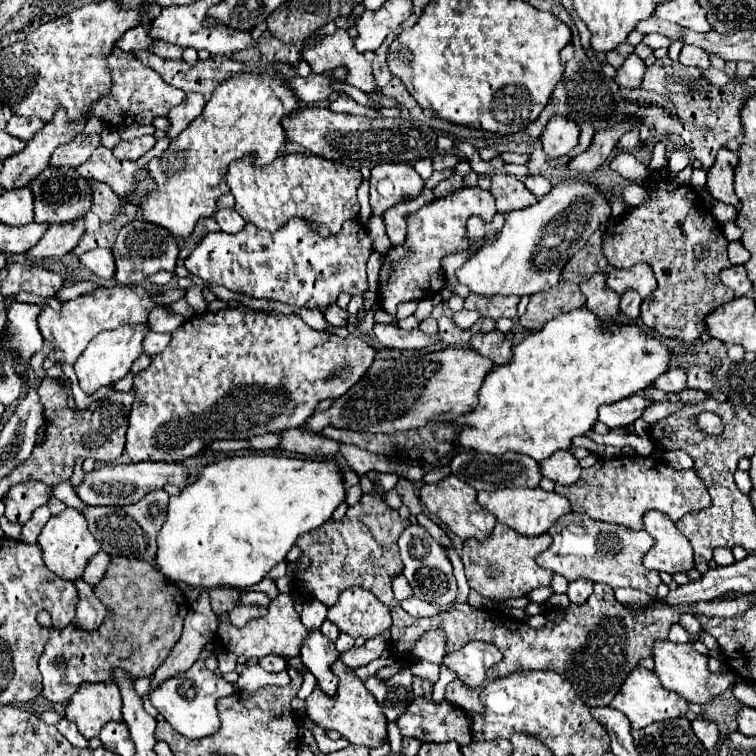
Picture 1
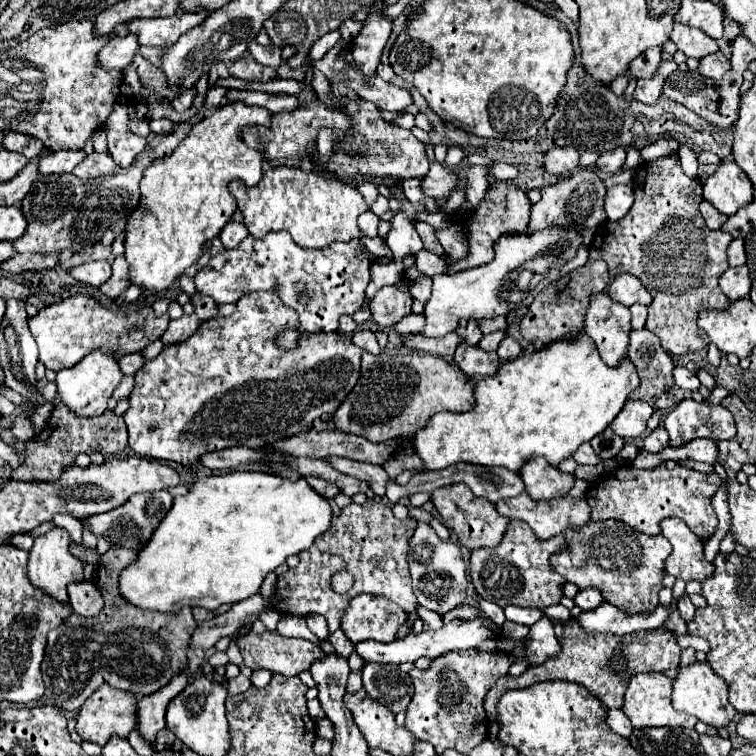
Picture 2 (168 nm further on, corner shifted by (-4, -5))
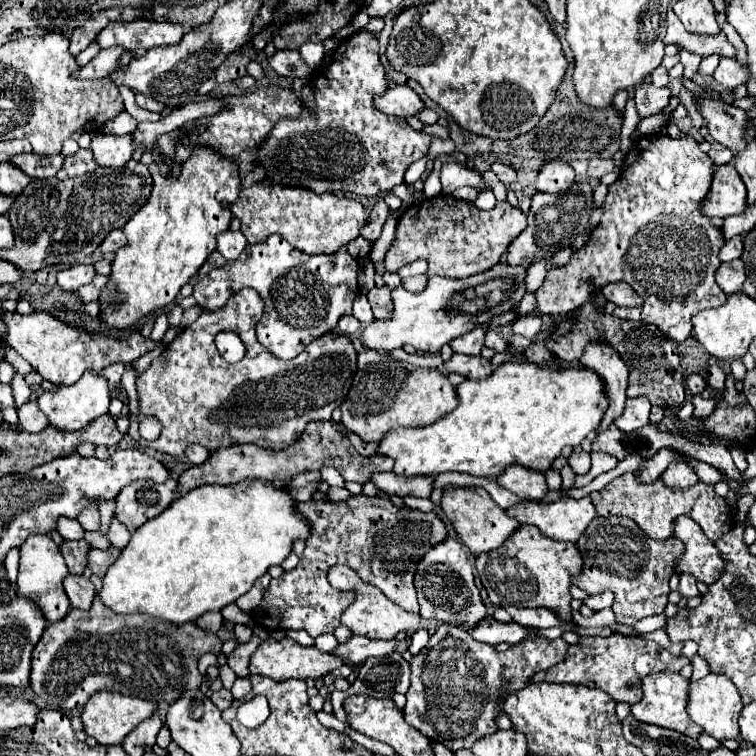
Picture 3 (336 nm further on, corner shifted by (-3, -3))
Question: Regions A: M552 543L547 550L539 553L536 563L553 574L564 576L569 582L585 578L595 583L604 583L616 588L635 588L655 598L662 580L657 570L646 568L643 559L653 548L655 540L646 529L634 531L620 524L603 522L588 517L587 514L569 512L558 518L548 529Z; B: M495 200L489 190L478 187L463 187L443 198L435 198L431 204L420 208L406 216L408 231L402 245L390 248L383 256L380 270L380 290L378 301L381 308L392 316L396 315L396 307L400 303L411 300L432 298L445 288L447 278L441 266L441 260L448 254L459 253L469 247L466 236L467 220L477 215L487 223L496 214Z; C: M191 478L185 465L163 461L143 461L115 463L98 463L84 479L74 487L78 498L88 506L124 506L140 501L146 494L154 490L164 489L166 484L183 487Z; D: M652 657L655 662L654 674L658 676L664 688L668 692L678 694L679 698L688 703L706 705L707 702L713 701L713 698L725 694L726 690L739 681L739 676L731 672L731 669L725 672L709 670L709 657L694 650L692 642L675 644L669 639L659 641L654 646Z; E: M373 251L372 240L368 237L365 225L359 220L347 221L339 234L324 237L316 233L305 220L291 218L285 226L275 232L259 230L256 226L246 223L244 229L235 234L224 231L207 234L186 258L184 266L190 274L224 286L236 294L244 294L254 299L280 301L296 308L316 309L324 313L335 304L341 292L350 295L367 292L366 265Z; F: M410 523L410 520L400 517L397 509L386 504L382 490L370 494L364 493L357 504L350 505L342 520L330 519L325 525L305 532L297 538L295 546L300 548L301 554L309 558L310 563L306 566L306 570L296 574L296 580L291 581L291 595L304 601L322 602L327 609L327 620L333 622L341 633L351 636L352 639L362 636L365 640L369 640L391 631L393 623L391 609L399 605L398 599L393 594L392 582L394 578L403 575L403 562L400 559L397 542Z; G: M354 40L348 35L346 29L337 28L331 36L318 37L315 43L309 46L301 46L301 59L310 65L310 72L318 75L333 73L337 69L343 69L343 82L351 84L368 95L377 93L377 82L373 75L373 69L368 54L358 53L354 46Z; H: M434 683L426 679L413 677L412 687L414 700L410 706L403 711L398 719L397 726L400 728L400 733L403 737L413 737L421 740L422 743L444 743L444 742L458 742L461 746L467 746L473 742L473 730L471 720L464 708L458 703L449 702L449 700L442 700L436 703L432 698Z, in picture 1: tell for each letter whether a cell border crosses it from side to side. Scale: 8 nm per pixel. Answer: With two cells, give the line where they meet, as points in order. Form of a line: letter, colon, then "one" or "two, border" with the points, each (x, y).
A: one
B: one
C: one
D: one
E: one
F: two, border (391, 608), (379, 601), (368, 589), (352, 586), (345, 589), (327, 609)
G: one
H: one

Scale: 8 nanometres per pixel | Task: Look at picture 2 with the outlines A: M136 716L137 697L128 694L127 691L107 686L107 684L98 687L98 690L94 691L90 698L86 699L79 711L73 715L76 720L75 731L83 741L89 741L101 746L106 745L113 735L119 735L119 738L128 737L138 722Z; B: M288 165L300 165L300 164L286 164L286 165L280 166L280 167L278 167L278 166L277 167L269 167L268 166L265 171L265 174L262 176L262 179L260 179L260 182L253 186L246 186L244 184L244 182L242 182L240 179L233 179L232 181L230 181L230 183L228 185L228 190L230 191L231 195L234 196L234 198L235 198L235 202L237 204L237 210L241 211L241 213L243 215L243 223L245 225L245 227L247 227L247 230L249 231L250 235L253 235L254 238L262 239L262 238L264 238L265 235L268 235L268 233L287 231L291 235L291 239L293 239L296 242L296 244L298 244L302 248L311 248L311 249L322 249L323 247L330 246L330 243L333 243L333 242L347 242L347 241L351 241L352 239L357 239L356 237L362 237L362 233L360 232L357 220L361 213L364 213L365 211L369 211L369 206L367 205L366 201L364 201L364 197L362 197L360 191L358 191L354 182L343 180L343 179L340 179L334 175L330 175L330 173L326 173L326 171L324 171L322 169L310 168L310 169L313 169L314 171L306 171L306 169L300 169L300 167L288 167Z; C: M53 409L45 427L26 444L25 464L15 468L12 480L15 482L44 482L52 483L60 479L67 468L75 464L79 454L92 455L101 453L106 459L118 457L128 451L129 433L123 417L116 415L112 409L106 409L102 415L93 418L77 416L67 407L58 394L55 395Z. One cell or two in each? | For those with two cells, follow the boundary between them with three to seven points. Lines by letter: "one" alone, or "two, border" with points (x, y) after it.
A: one
B: one
C: one

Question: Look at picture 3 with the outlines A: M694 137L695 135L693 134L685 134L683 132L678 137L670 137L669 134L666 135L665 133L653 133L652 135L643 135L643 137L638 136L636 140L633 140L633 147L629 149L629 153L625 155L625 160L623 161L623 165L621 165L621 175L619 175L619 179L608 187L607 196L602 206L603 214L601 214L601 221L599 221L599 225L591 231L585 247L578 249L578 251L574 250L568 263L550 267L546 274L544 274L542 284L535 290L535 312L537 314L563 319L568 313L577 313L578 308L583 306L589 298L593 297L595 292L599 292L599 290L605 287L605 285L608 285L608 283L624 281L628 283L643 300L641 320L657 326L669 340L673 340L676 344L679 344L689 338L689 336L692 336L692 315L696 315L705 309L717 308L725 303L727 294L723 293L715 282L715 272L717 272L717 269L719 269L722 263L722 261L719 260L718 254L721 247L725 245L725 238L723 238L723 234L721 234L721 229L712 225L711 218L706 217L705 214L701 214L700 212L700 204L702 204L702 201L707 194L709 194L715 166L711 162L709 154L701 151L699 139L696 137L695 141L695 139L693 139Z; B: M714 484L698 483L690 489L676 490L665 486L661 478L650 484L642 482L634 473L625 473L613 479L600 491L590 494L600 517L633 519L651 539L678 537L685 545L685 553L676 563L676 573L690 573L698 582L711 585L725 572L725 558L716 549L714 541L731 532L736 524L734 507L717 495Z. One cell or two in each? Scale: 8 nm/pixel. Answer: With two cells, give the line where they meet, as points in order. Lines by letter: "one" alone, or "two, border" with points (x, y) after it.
A: one
B: two, border (674, 535), (673, 522), (680, 515), (687, 515), (713, 541)

